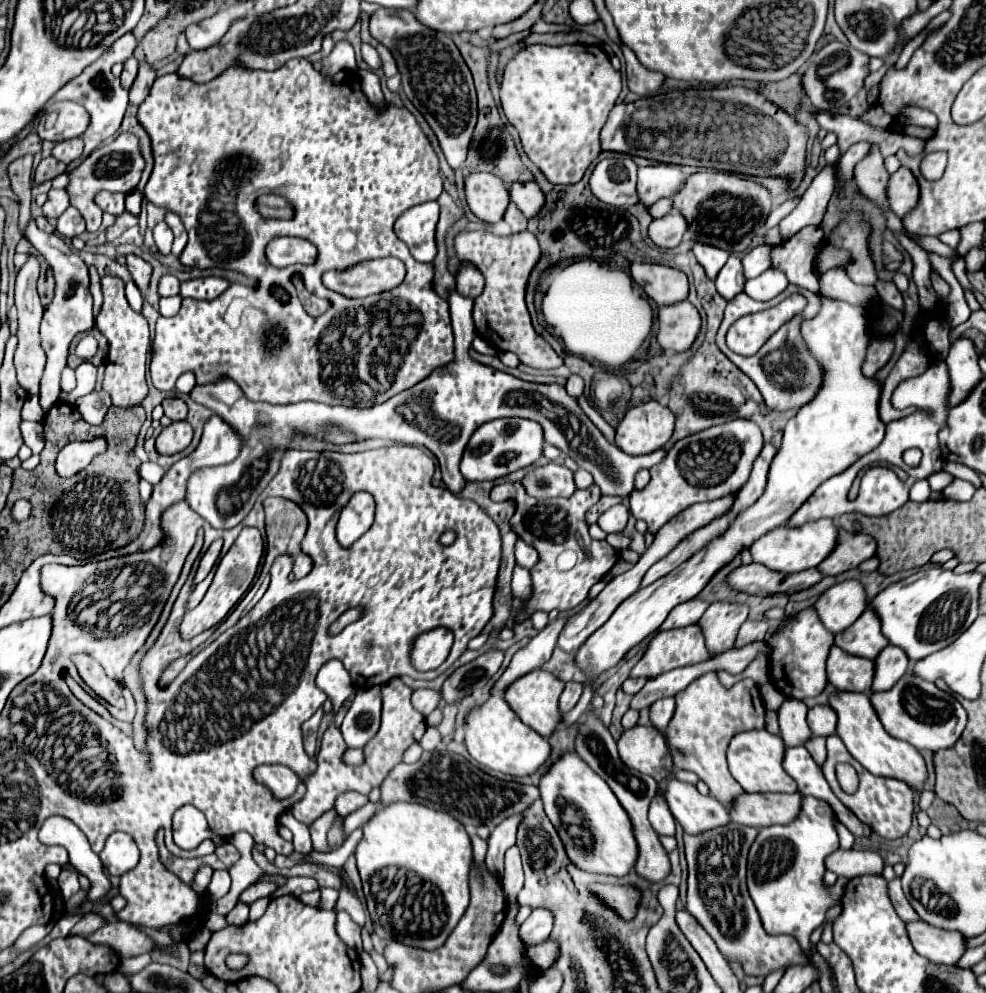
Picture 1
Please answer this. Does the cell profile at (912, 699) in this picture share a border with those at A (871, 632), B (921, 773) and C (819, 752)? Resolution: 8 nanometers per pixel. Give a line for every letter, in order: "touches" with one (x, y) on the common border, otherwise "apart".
A: apart
B: touches (885, 728)
C: apart

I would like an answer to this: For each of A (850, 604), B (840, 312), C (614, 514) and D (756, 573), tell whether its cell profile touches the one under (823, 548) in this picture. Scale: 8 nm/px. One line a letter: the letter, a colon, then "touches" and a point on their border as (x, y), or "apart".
A: apart
B: touches (766, 533)
C: apart
D: touches (782, 571)

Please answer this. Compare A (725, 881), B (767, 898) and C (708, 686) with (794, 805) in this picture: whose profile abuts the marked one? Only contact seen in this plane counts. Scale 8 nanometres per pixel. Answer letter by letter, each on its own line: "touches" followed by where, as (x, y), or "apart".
A: touches (744, 825)
B: touches (786, 823)
C: touches (736, 799)

